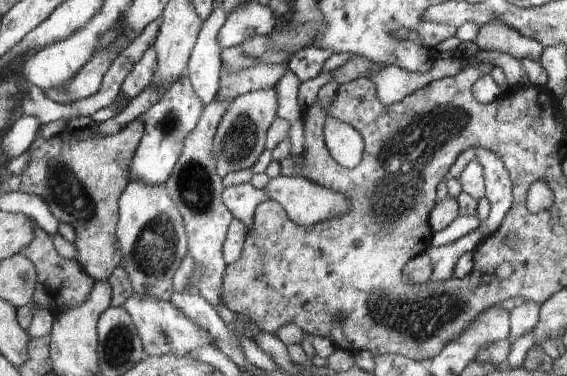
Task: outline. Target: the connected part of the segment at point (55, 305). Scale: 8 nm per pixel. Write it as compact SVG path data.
M33 221L33 226L35 227L35 239L21 251L35 265L37 271L37 283L32 304L47 309L56 317L67 309L80 307L80 304L90 297L95 279L92 279L76 260L58 255L51 235L46 233L37 222Z

